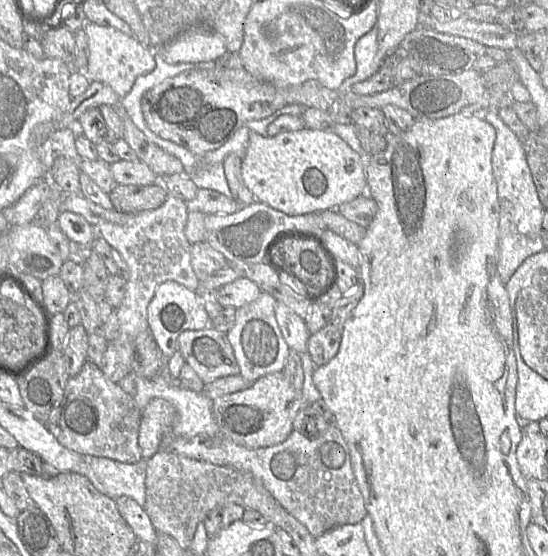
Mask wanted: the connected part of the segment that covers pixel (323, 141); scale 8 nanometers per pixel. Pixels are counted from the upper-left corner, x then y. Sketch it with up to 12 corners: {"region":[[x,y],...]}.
{"region":[[250,130],[241,173],[288,215],[367,190],[333,130]]}

